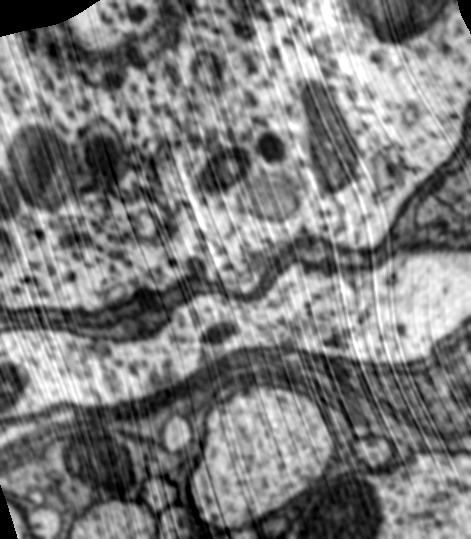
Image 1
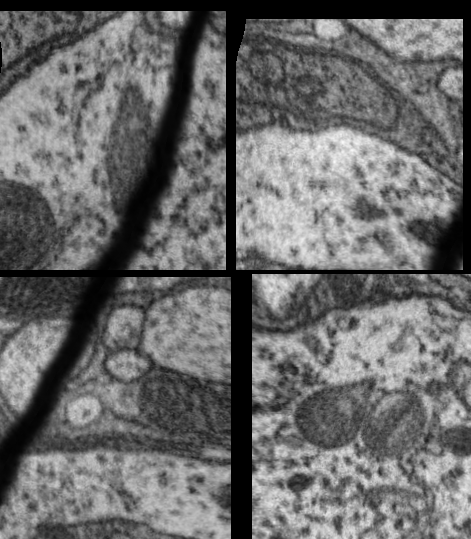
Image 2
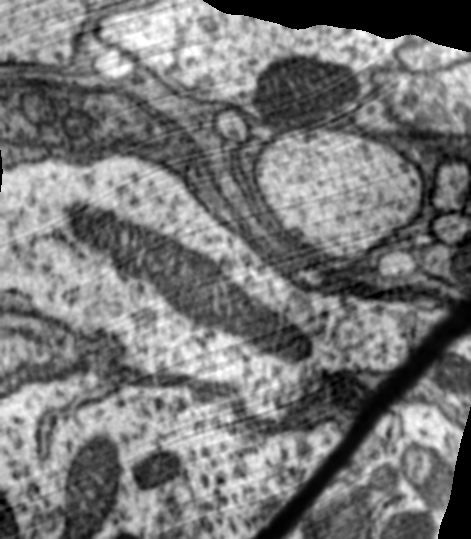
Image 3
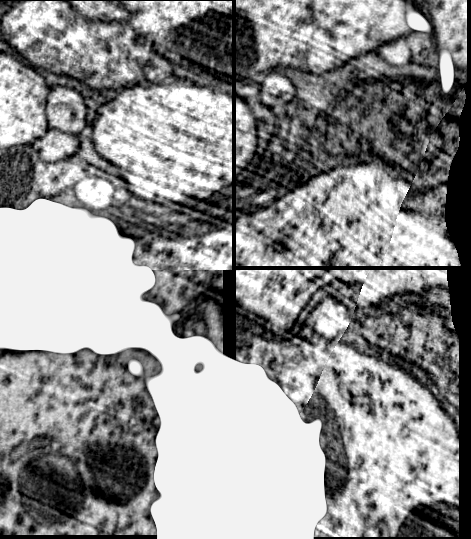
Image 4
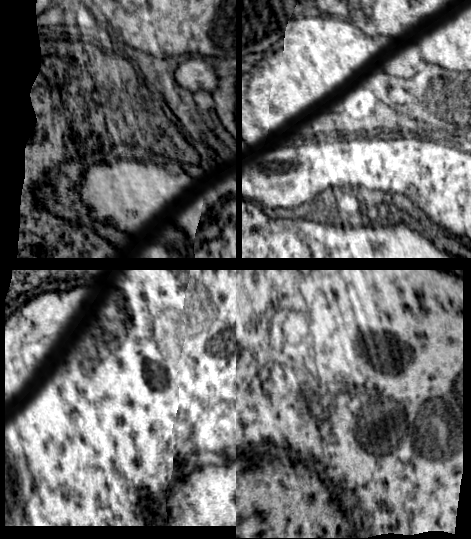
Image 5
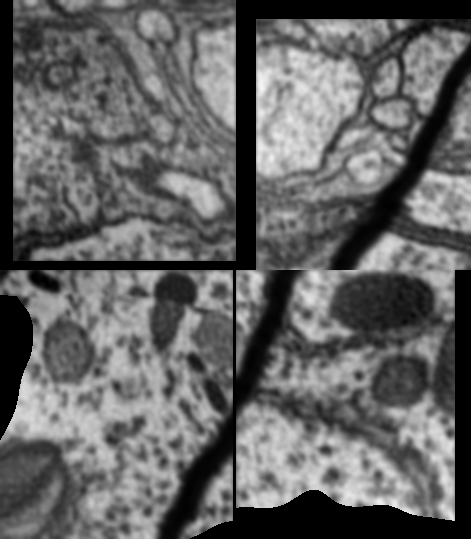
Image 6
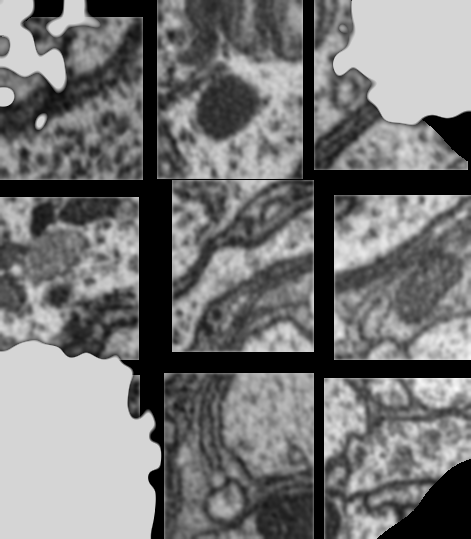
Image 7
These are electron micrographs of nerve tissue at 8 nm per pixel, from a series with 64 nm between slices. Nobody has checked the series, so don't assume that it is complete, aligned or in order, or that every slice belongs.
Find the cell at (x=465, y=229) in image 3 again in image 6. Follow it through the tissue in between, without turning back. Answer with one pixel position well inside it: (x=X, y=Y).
(x=395, y=115)

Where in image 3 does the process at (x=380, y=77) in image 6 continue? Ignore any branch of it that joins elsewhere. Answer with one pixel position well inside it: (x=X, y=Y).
(x=452, y=187)

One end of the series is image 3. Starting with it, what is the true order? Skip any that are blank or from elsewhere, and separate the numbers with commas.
3, 2, 4, 1, 5, 7, 6

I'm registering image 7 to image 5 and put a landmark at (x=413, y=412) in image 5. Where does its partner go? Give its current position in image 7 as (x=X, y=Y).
(x=225, y=37)

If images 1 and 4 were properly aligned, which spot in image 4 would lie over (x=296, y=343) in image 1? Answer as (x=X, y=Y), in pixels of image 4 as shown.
(x=267, y=217)

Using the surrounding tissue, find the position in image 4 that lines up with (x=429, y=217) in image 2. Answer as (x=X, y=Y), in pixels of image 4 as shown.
(x=309, y=230)

